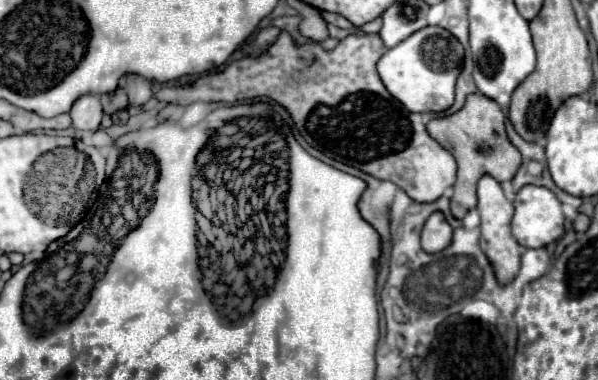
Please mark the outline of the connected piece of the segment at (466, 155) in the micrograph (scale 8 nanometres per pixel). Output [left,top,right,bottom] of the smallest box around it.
[427,93,521,219]

